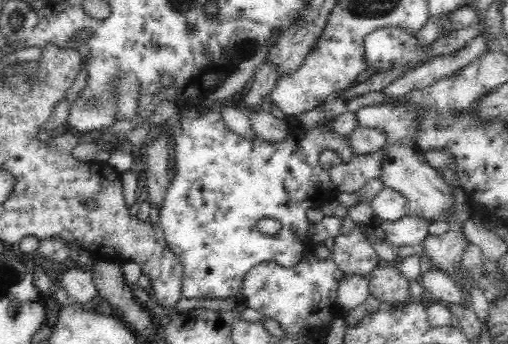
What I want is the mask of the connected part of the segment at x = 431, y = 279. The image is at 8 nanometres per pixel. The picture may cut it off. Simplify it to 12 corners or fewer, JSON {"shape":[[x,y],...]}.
{"shape":[[439,268],[423,273],[434,298],[471,309],[461,287]]}

